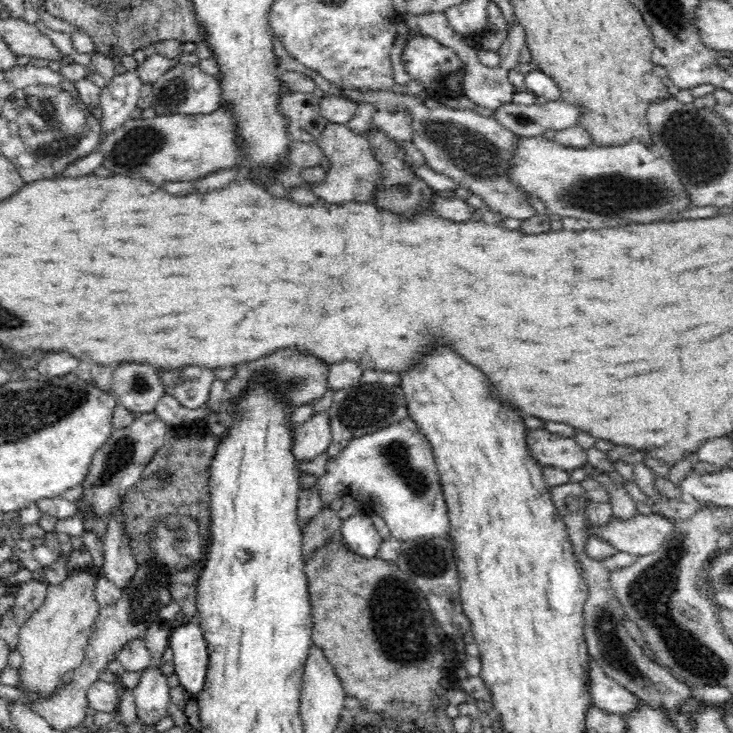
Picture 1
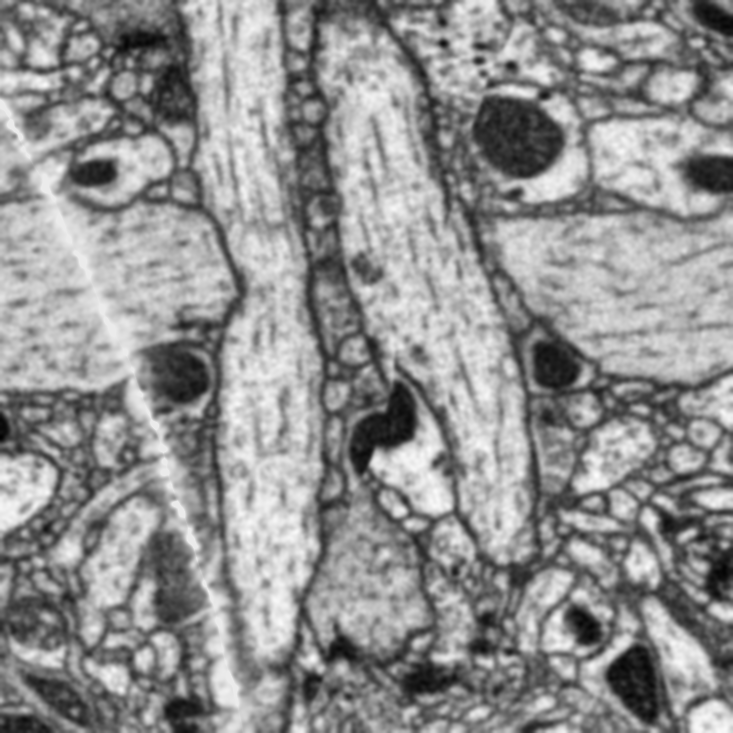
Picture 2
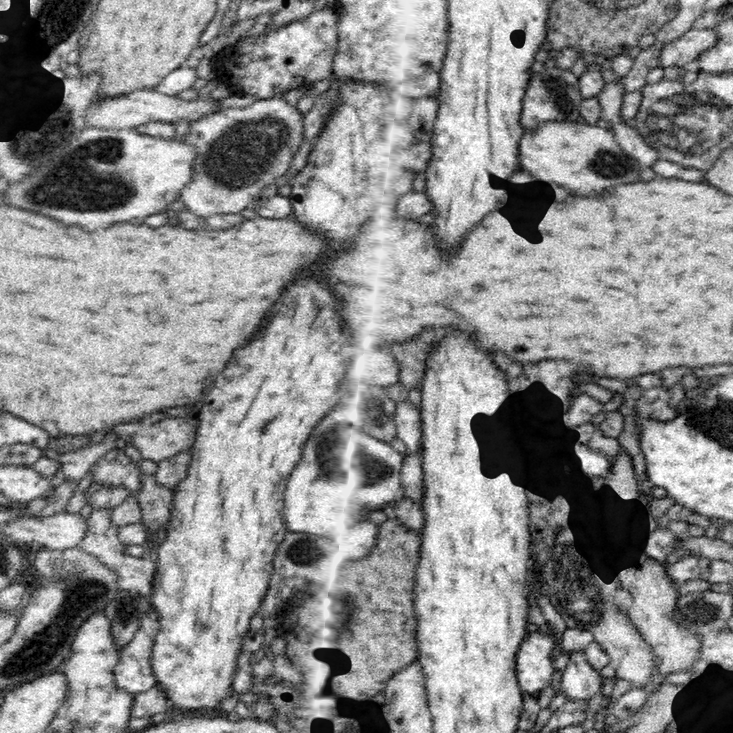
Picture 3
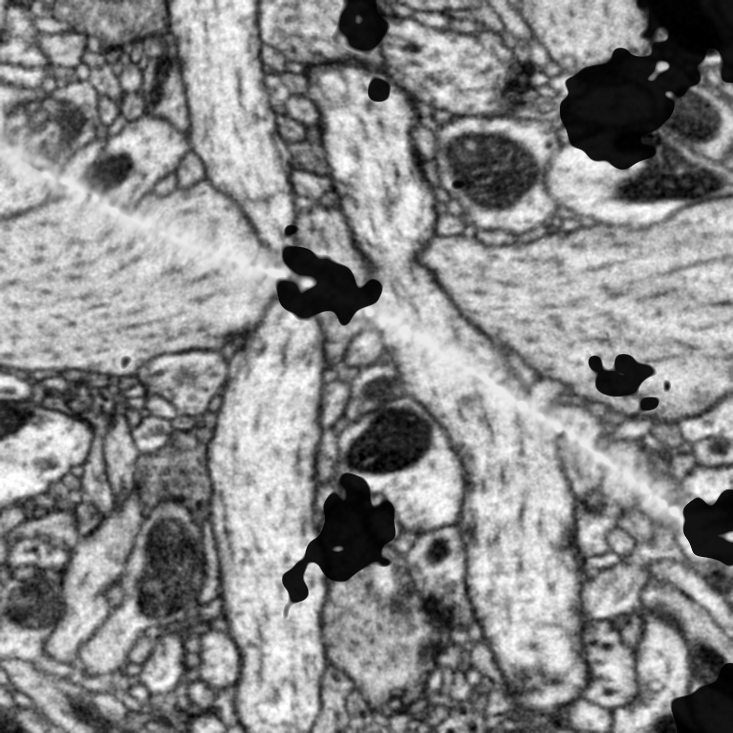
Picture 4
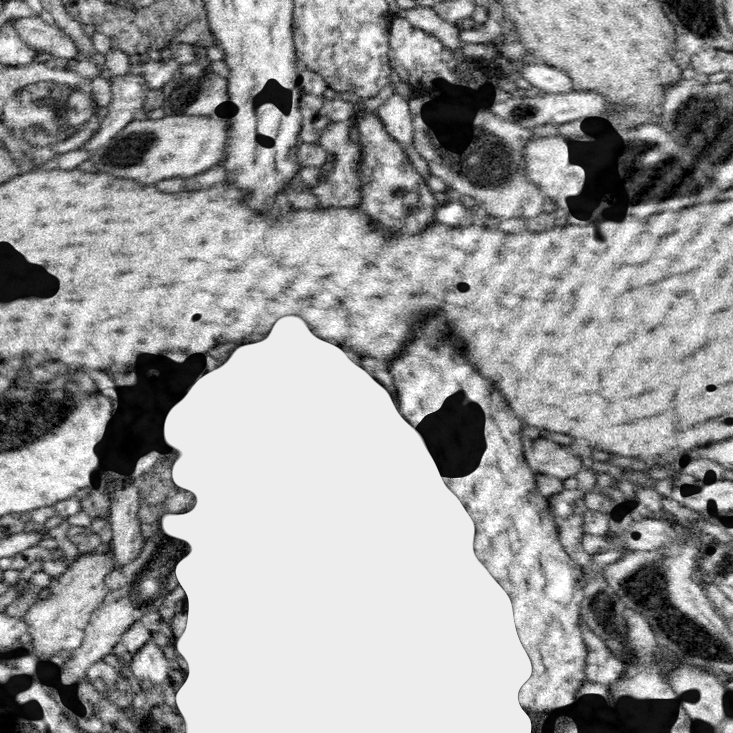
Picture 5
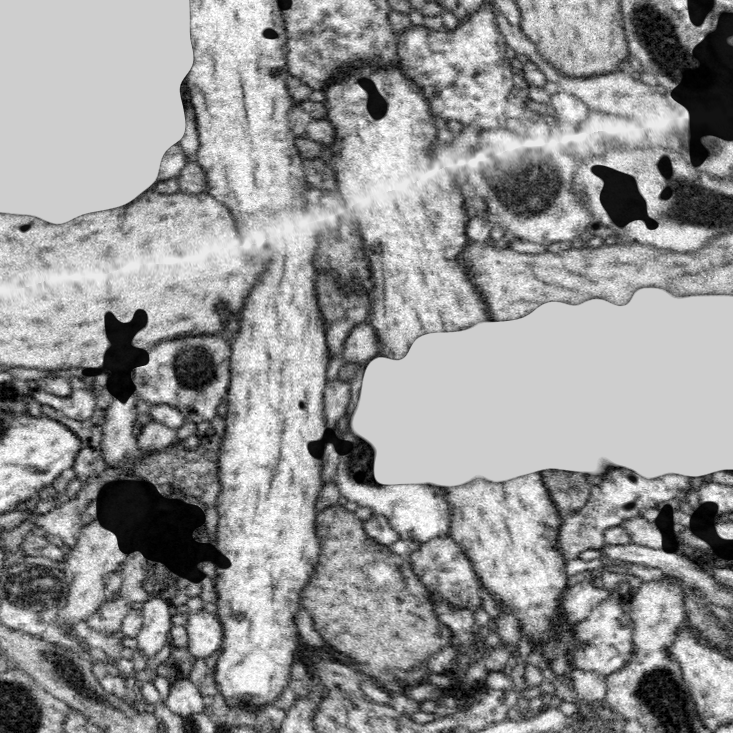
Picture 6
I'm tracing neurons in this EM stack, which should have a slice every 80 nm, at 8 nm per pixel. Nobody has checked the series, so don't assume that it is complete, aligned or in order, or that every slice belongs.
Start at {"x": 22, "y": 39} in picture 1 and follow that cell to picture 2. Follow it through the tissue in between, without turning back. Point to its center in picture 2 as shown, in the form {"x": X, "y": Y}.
{"x": 79, "y": 48}

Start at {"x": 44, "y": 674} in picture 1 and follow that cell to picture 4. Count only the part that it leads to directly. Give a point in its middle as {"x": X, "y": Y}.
{"x": 101, "y": 558}

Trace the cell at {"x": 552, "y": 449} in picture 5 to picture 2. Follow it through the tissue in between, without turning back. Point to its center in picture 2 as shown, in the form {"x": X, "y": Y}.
{"x": 584, "y": 409}

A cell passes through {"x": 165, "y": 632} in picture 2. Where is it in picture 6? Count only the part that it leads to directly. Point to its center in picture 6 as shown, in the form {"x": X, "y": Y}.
{"x": 157, "y": 613}

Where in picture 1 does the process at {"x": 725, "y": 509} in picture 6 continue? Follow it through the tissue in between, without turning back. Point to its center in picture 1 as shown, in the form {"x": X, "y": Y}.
{"x": 730, "y": 488}

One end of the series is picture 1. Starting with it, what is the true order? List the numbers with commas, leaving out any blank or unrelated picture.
1, 5, 3, 4, 6, 2

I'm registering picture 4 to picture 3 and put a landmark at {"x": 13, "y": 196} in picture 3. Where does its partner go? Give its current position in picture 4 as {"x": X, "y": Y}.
{"x": 718, "y": 185}

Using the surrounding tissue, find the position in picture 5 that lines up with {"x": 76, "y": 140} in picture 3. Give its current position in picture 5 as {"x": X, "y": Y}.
{"x": 671, "y": 135}

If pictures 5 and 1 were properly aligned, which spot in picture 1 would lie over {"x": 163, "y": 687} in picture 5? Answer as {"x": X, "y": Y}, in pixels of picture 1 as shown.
{"x": 166, "y": 704}

